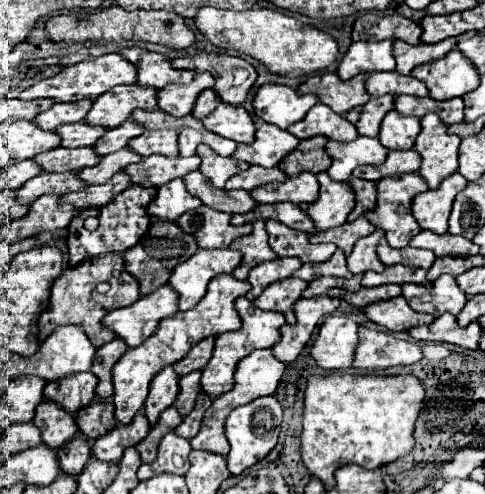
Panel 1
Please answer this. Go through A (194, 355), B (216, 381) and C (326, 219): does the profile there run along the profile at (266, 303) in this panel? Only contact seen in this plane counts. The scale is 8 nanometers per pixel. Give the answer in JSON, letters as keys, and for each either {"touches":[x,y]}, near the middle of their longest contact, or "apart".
{"A":"apart","B":{"touches":[270,311]},"C":"apart"}

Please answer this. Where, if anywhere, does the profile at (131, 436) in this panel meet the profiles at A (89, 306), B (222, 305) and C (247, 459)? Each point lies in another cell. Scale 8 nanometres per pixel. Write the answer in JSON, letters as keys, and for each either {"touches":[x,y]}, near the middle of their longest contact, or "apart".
{"A":"apart","B":{"touches":[132,418]},"C":"apart"}

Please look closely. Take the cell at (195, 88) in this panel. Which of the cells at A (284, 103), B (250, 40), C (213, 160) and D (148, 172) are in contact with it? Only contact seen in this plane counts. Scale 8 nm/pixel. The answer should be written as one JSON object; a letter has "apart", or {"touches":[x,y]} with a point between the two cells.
{"A":"apart","B":"apart","C":"apart","D":"apart"}

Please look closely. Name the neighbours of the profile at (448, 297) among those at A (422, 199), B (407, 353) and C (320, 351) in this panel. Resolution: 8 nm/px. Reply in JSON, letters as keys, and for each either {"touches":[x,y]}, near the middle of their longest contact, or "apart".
{"A":"apart","B":"apart","C":"apart"}

